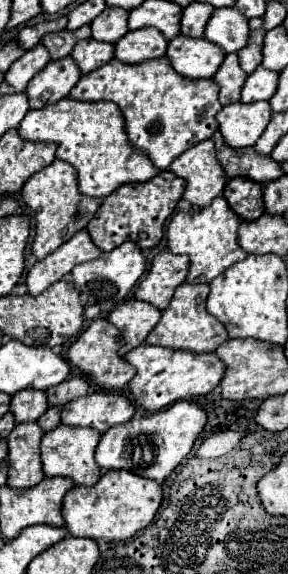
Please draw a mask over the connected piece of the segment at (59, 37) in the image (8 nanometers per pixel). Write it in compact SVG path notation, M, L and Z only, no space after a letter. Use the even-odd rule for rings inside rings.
M82 26L78 28L76 32L70 32L70 30L62 30L62 32L54 32L54 34L46 34L42 38L42 44L50 50L50 56L52 60L60 60L64 56L68 56L74 48L74 44L78 40L84 40L84 38L90 38L92 32L90 32L90 26Z

